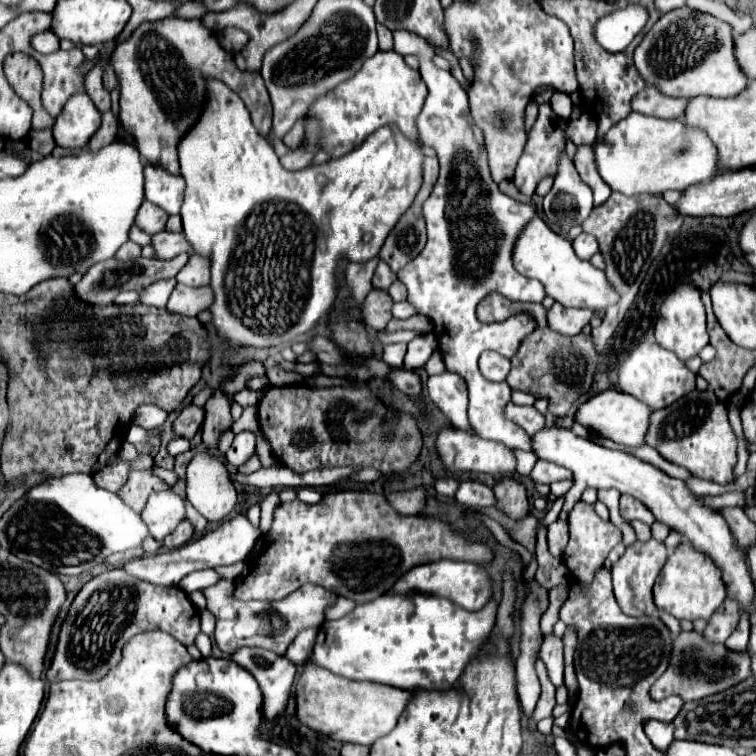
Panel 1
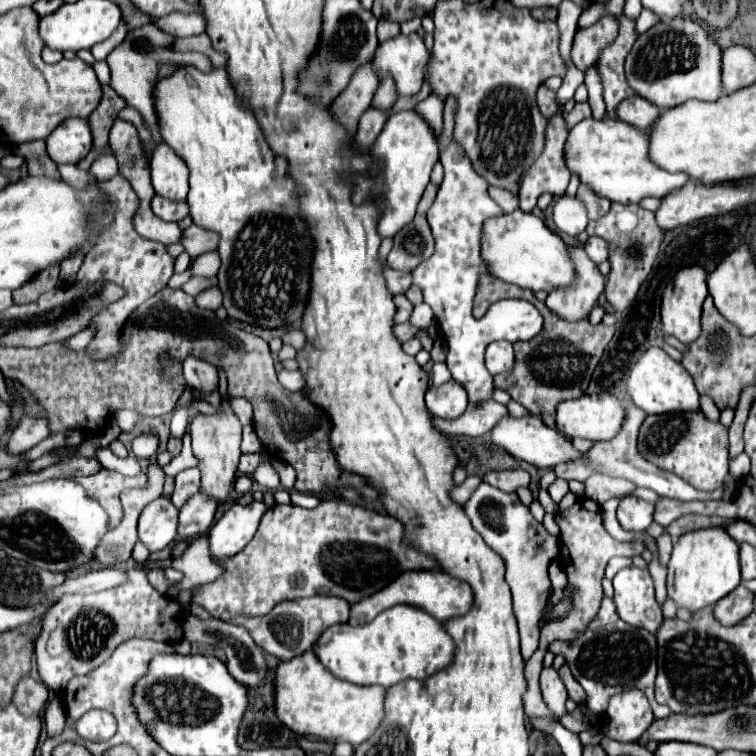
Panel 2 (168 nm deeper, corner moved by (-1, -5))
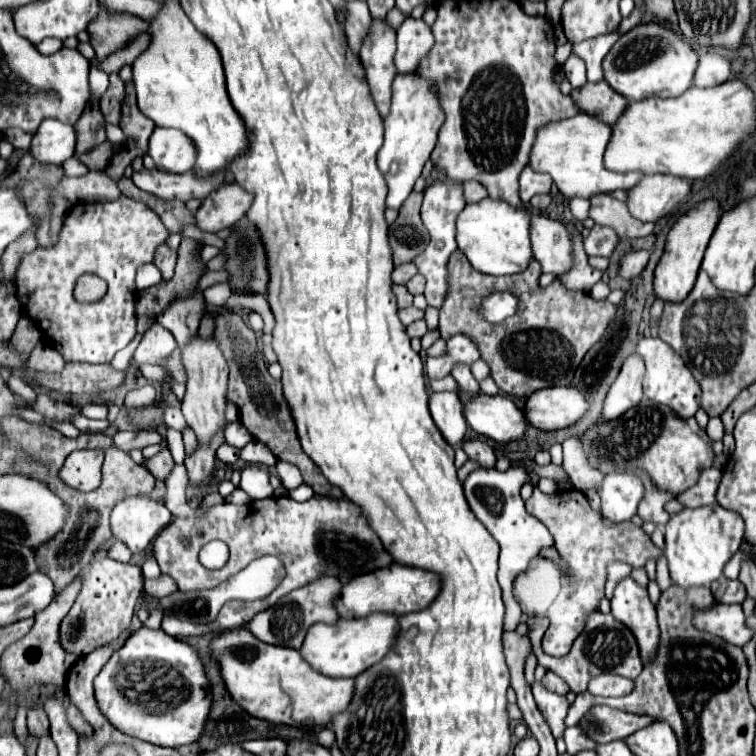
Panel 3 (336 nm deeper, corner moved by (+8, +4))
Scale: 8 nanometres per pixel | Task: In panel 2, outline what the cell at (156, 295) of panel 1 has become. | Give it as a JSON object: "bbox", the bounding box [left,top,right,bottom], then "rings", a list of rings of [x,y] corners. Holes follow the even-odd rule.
{"bbox":[181,276,218,297],"rings":[[[217,276],[210,279],[205,278],[200,279],[199,277],[192,277],[187,283],[185,283],[182,286],[181,289],[187,294],[195,297],[196,295],[198,295],[198,293],[200,293],[204,289],[207,289],[217,284],[218,284]]]}

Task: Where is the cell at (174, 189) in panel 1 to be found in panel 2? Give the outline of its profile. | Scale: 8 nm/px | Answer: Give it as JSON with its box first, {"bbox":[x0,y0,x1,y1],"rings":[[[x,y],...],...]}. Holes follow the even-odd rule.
{"bbox":[150,143,188,201],"rings":[[[164,143],[154,149],[150,161],[150,175],[154,193],[170,201],[184,201],[188,195],[188,167]]]}

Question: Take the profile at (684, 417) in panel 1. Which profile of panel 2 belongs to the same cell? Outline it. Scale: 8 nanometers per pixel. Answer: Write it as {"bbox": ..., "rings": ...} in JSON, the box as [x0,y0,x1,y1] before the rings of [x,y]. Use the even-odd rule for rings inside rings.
{"bbox":[638,411,728,491],"rings":[[[672,411],[648,415],[640,427],[638,451],[664,471],[672,471],[700,491],[714,491],[728,477],[728,429],[698,411]]]}

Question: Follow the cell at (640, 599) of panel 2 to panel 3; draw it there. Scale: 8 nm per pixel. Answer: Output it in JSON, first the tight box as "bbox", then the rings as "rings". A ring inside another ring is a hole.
{"bbox":[611,576,659,662],"rings":[[[631,576],[617,584],[615,596],[611,600],[611,614],[625,624],[639,644],[639,654],[643,662],[655,660],[655,650],[659,646],[659,626],[655,606],[651,604],[647,590],[641,588]]]}

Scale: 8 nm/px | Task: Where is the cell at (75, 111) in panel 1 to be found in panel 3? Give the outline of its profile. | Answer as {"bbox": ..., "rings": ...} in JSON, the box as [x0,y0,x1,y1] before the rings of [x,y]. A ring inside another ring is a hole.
{"bbox":[29,120,75,164],"rings":[[[45,120],[33,136],[29,152],[43,164],[63,164],[75,154],[75,130],[59,120]]]}

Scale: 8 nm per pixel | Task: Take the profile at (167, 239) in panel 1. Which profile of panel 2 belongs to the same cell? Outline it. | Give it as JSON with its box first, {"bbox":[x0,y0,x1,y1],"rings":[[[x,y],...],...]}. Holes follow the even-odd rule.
{"bbox":[180,225,218,259],"rings":[[[190,225],[186,231],[182,231],[182,239],[180,239],[184,251],[194,259],[202,253],[208,253],[208,251],[216,251],[218,247],[218,235],[216,233],[210,233],[210,231],[204,231],[196,225]]]}

